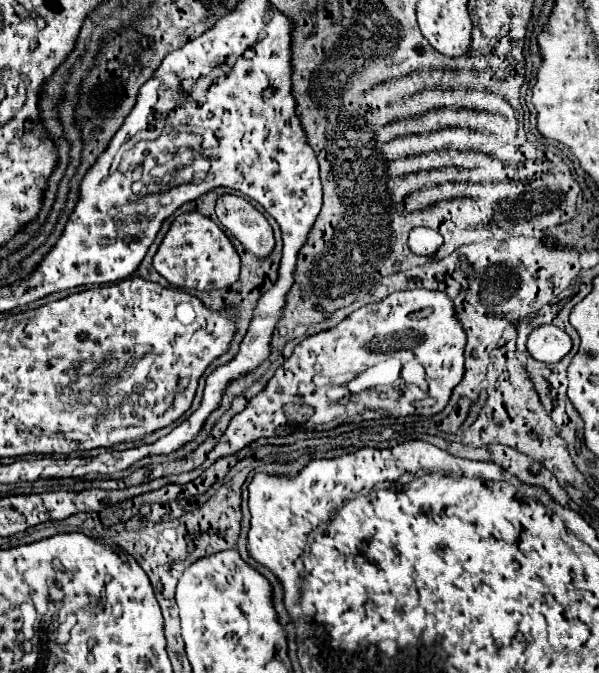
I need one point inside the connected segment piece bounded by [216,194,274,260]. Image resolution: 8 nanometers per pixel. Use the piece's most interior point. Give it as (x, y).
(240, 218)

